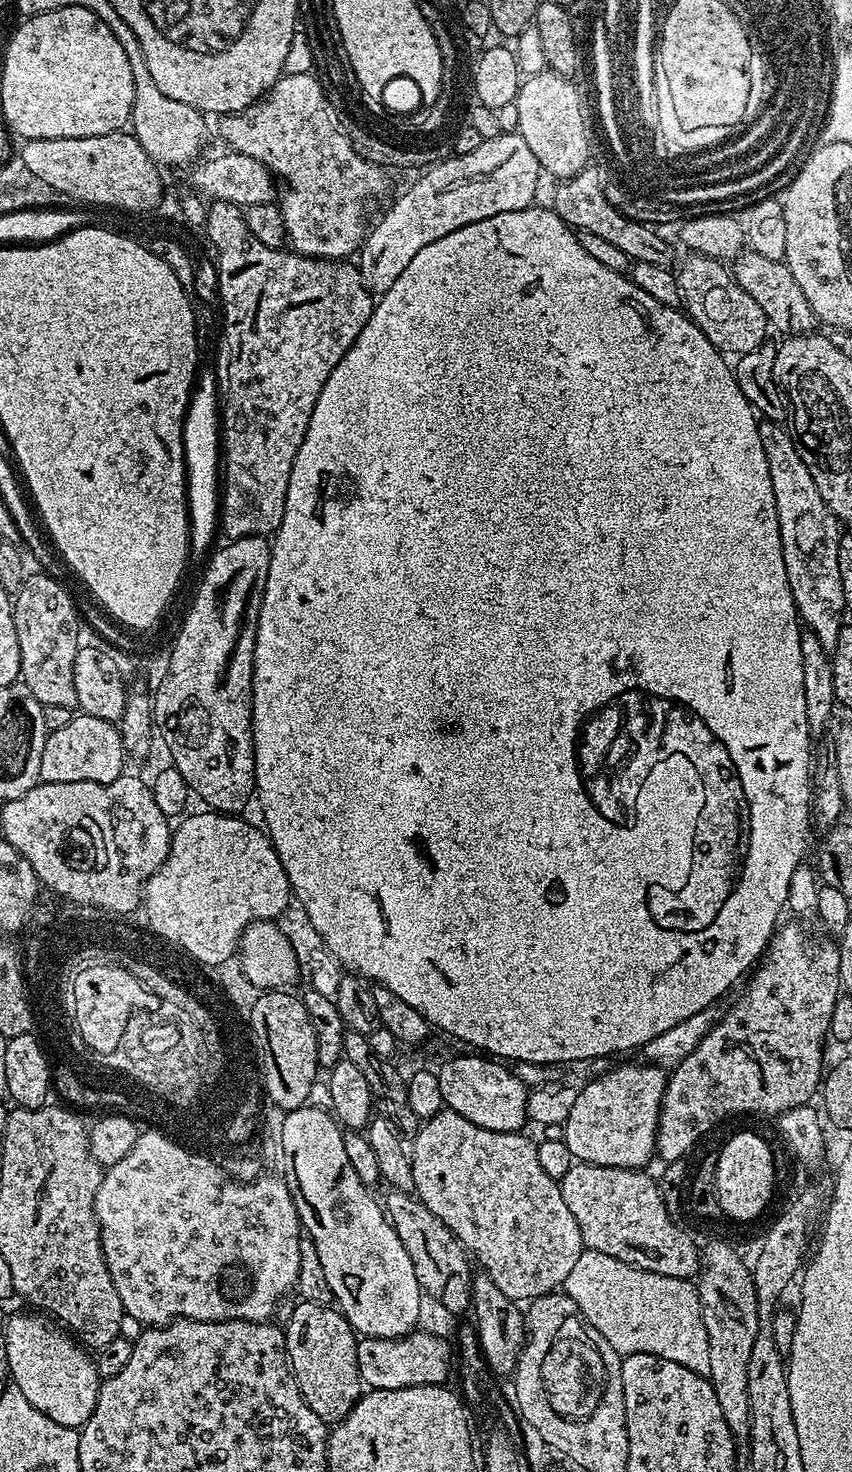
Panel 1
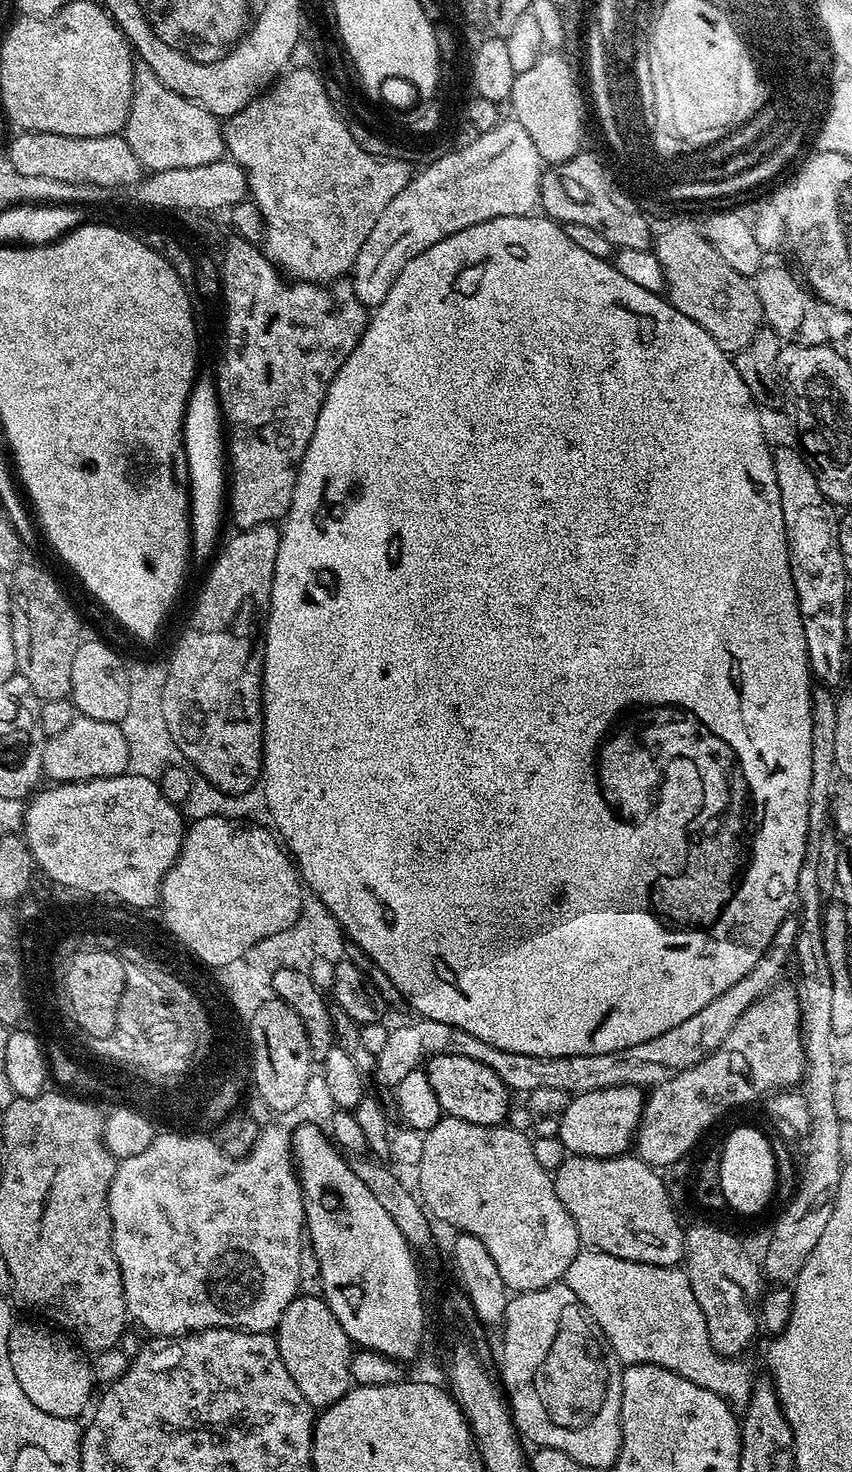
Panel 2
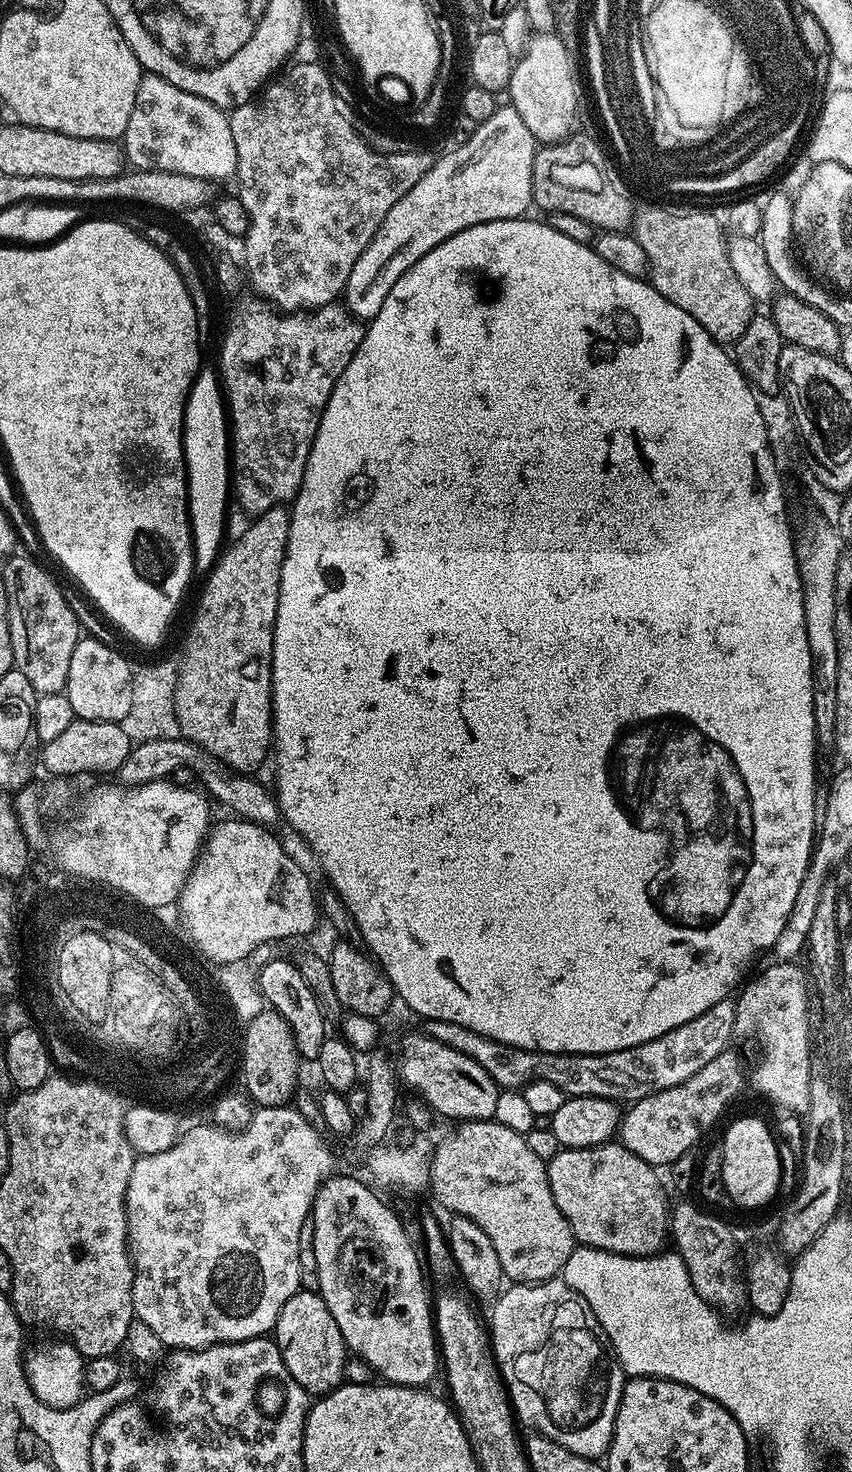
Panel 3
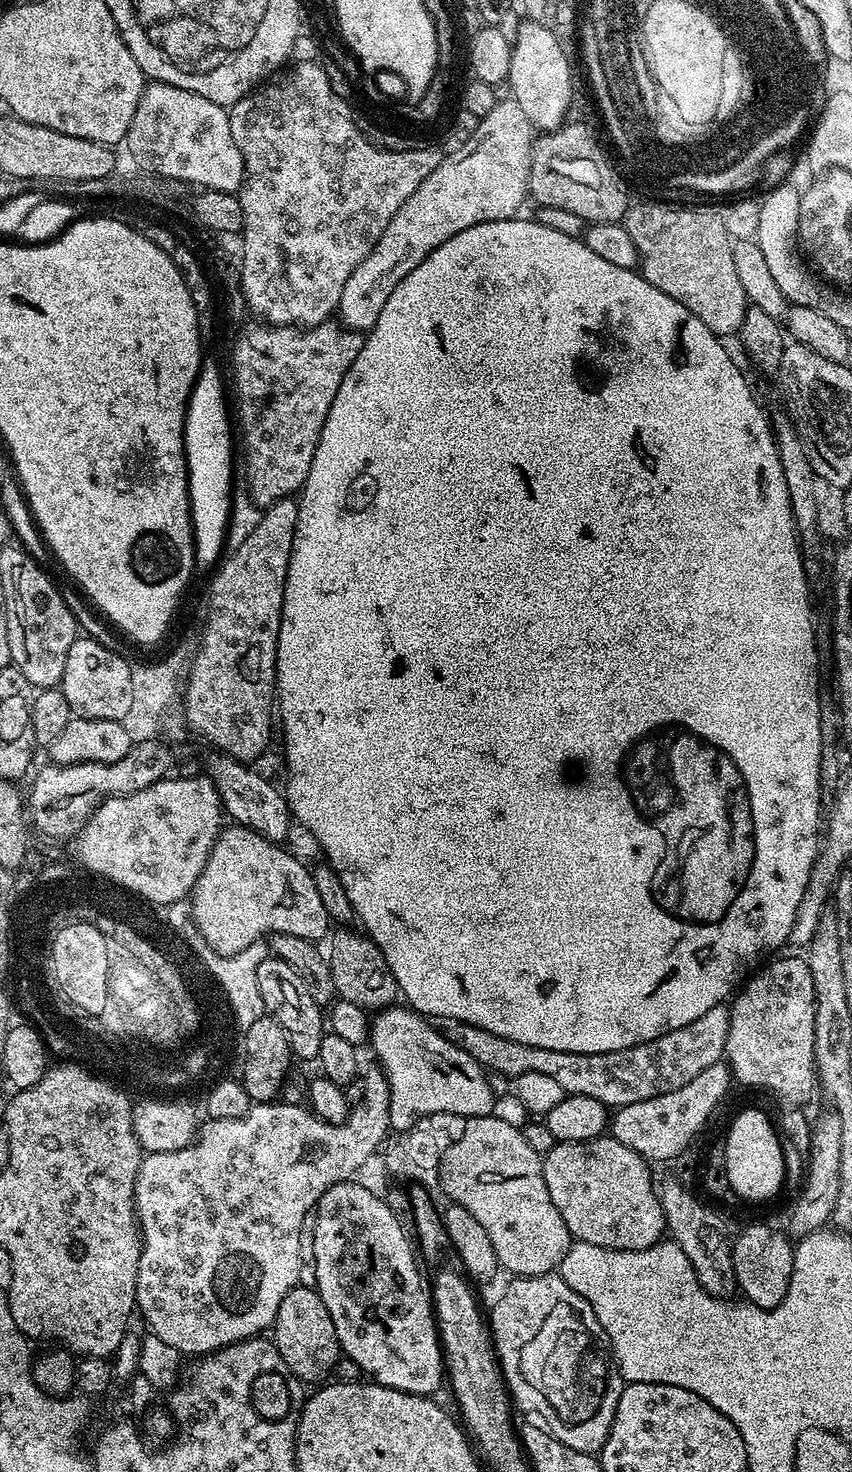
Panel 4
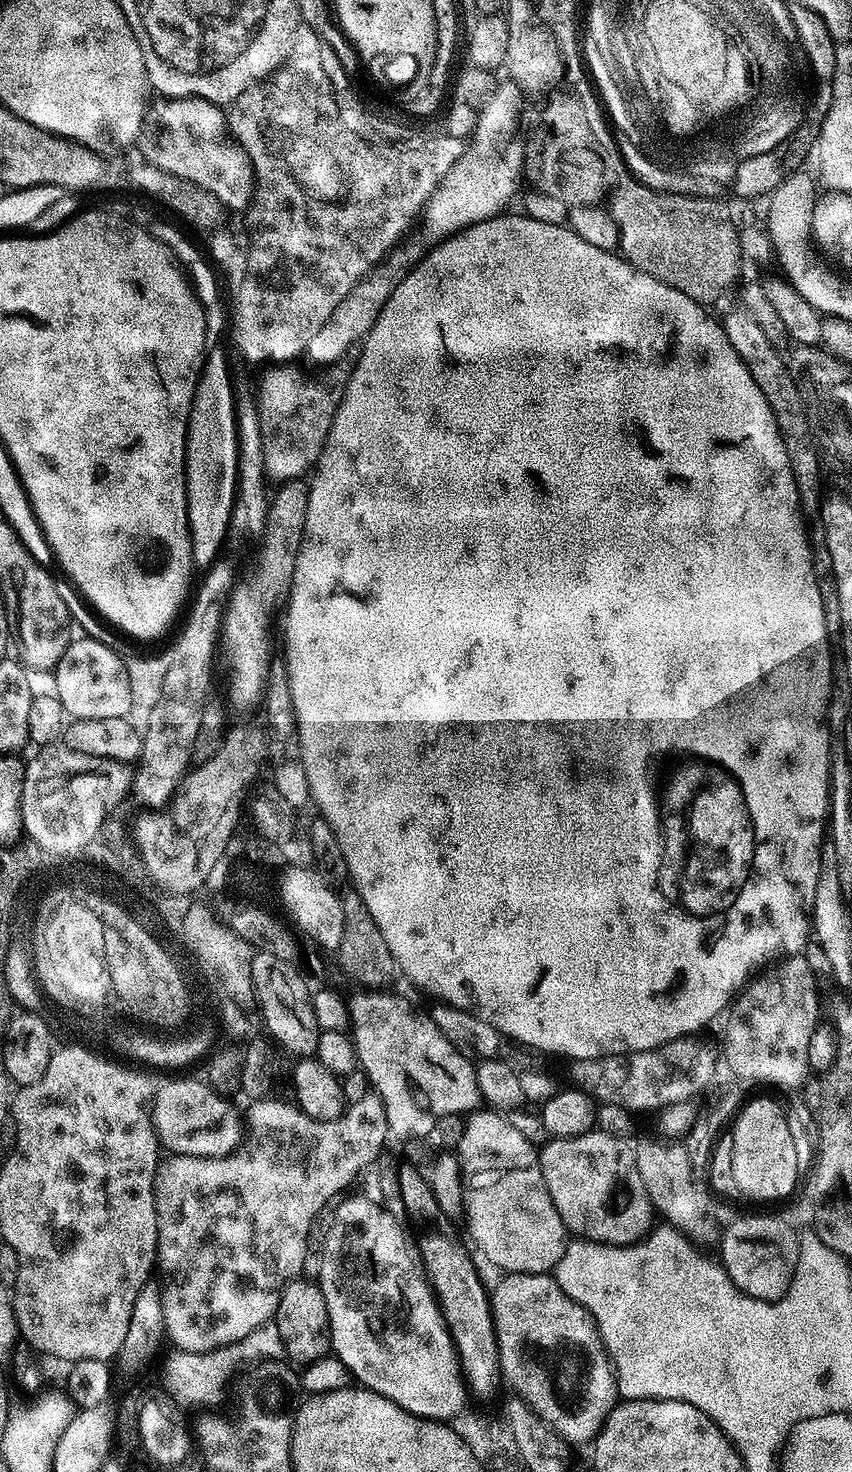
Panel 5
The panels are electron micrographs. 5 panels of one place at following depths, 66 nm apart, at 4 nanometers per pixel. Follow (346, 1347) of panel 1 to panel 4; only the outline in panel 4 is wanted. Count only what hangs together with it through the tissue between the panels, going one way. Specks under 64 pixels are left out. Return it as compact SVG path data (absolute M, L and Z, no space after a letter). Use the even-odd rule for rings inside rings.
M297 1286L286 1294L286 1298L282 1298L282 1306L278 1306L276 1315L275 1332L274 1343L278 1354L282 1354L282 1362L286 1362L289 1373L295 1379L316 1386L335 1373L336 1363L342 1358L338 1334L334 1330L334 1318L330 1318L330 1310L326 1310L326 1302L322 1302L315 1288Z

